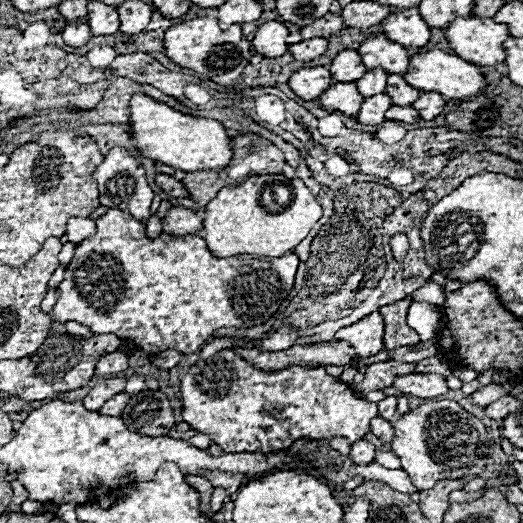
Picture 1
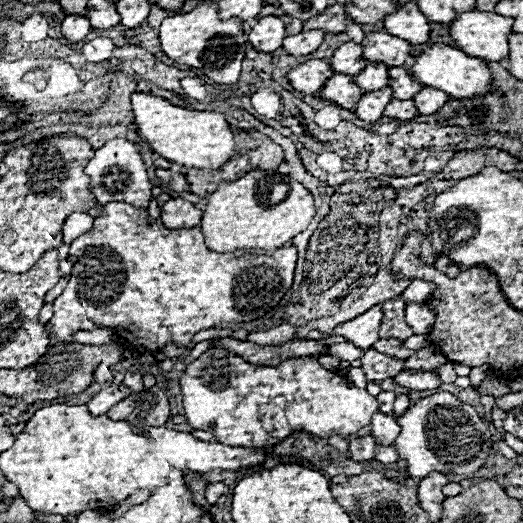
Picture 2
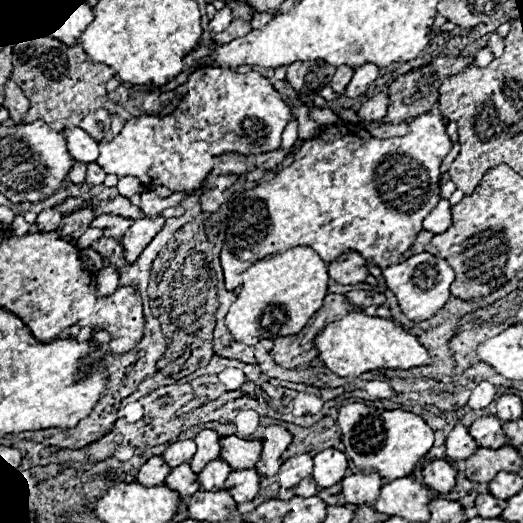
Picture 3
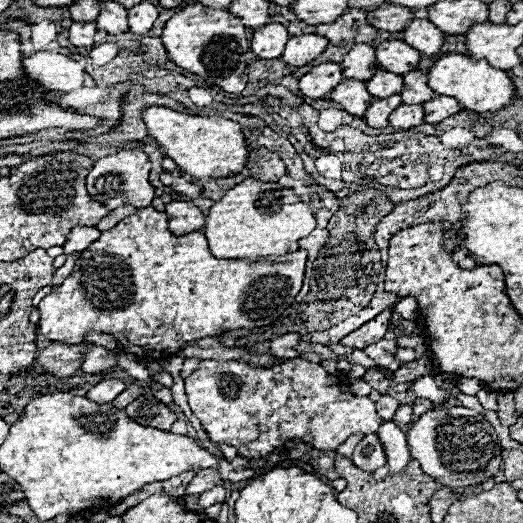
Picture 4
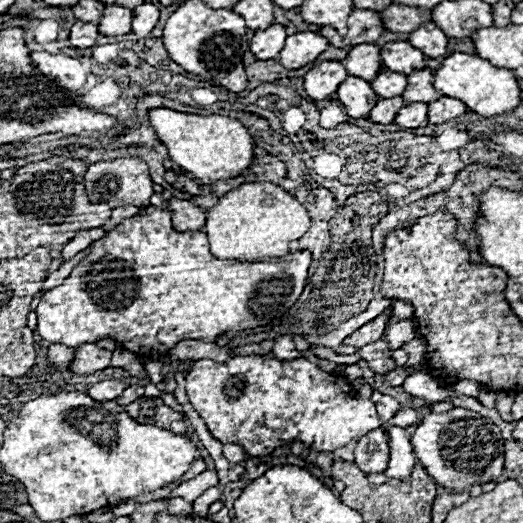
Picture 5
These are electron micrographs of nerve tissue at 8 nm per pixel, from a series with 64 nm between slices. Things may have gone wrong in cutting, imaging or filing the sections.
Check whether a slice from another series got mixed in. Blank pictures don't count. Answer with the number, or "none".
none

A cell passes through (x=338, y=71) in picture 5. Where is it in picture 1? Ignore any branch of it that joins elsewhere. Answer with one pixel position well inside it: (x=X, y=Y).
(x=308, y=84)

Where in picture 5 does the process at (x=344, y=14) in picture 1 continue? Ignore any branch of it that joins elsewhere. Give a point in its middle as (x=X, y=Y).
(x=396, y=19)

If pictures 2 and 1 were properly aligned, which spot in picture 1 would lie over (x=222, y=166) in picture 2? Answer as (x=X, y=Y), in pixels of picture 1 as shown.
(x=225, y=172)

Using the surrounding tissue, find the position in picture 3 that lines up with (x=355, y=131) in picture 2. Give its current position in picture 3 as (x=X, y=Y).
(x=216, y=417)

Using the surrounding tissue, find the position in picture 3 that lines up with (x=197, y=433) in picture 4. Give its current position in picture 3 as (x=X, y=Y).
(x=261, y=73)

